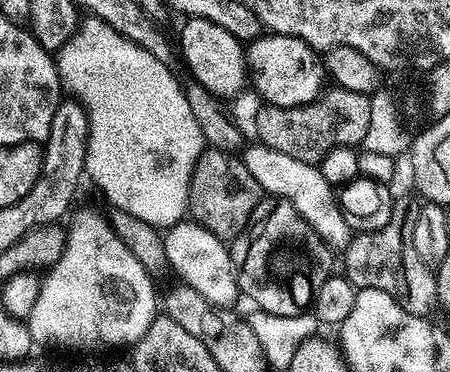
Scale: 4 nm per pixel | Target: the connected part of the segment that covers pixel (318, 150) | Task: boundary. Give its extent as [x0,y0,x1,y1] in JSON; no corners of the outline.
[254,85,372,165]

